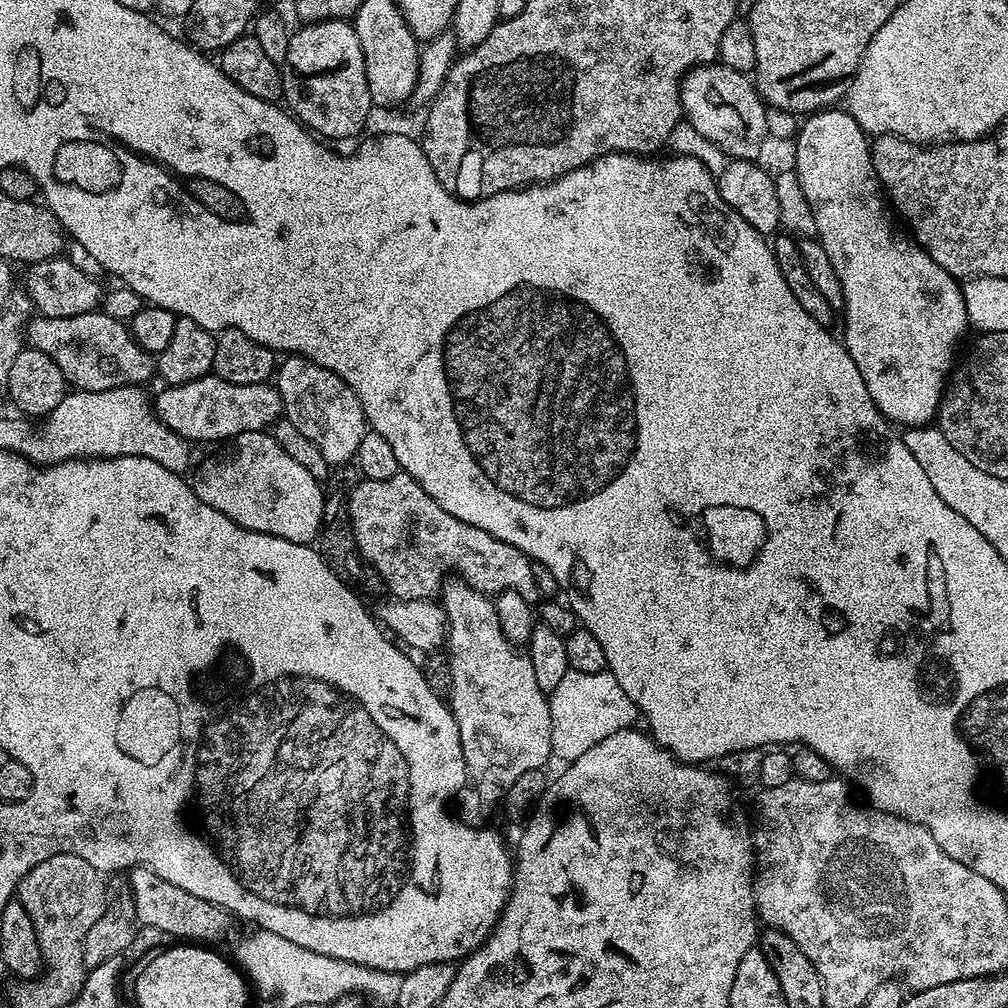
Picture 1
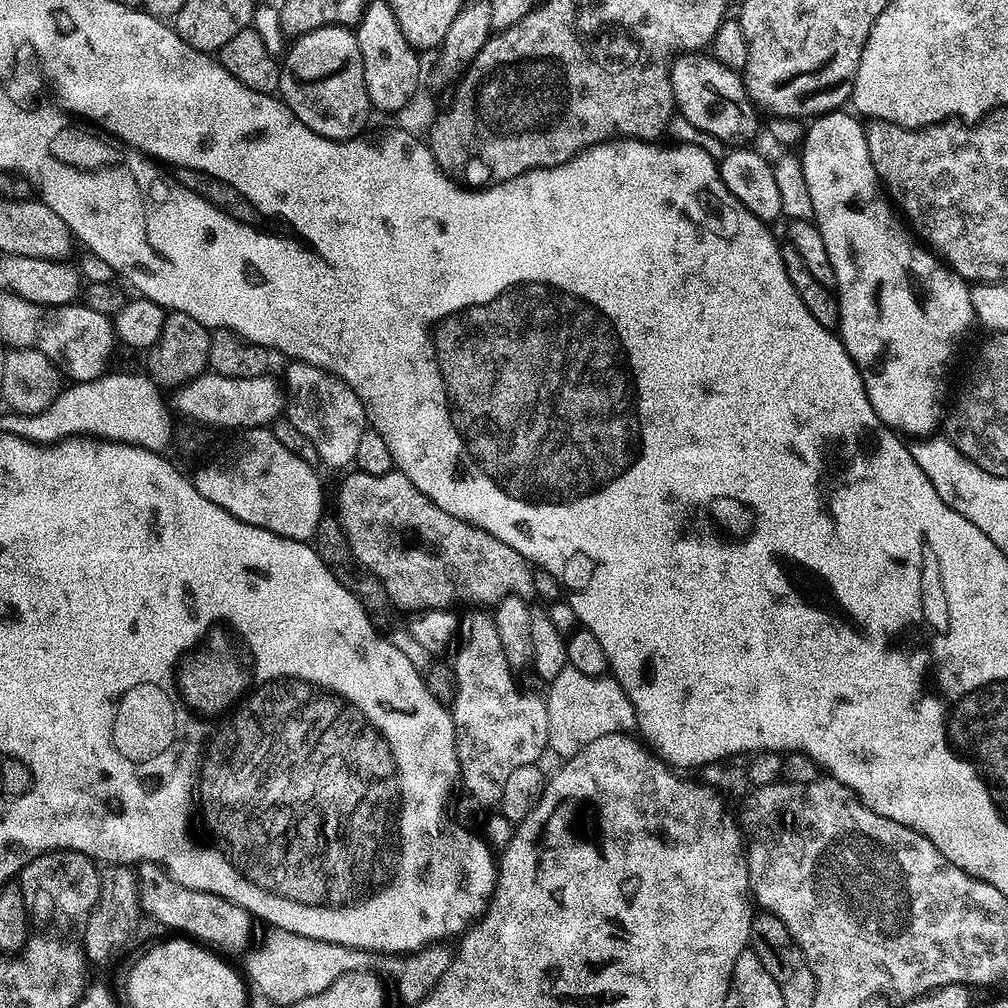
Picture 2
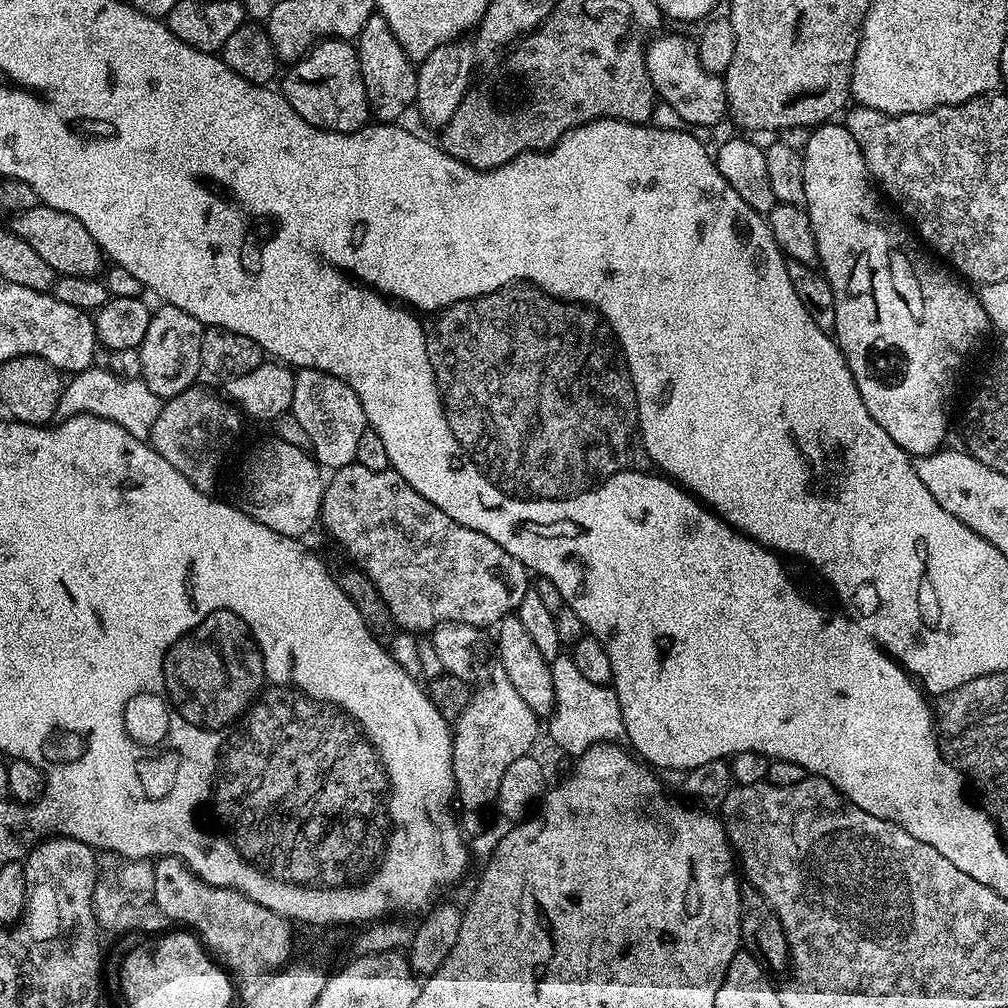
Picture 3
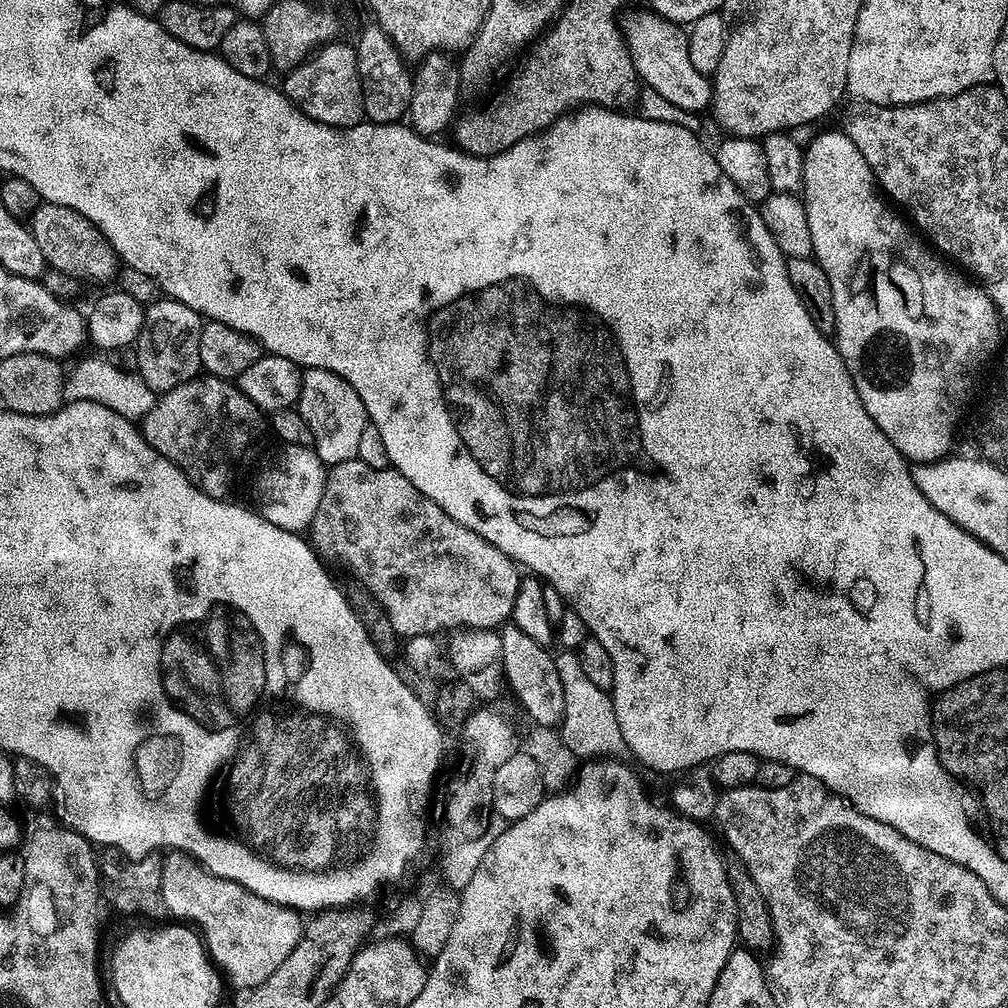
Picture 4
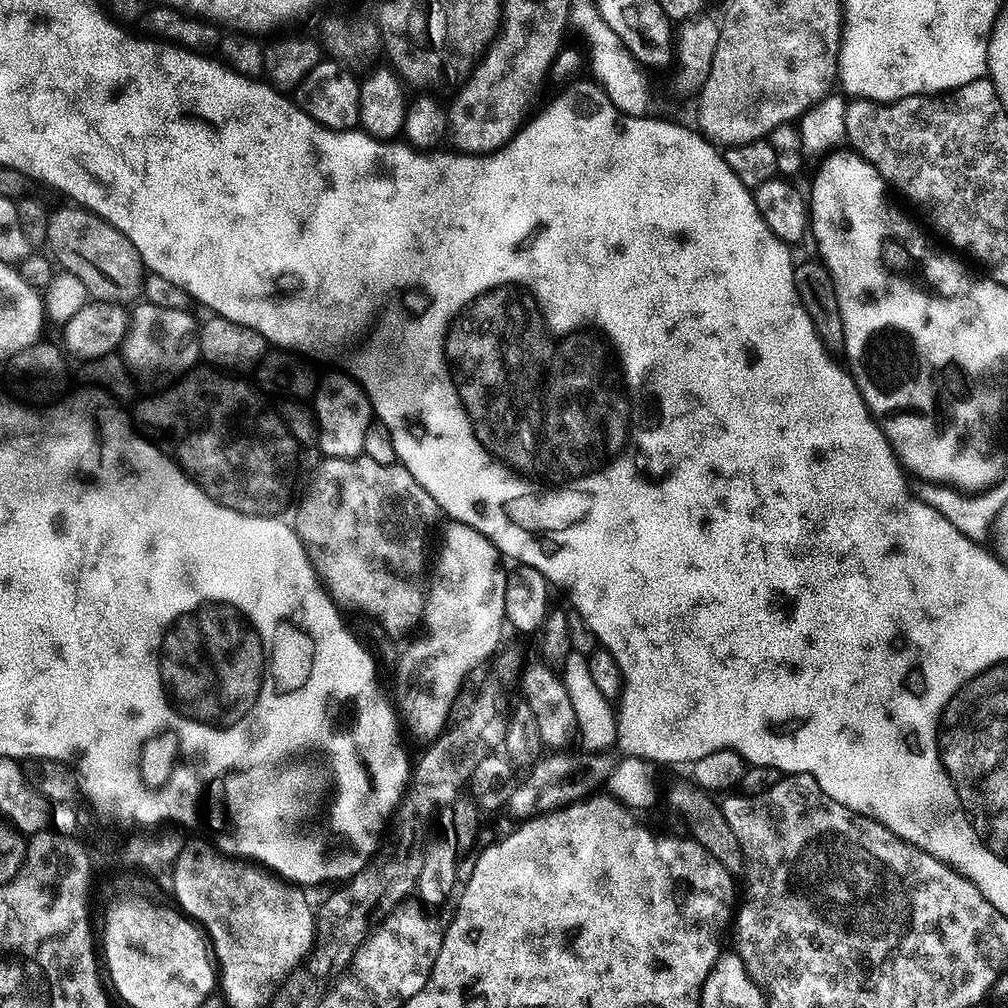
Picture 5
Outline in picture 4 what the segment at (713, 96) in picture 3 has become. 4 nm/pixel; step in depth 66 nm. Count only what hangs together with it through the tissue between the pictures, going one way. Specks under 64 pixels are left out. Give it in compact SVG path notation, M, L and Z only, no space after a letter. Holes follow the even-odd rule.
M644 6L626 12L619 17L618 23L632 65L636 67L637 77L647 87L662 94L666 102L672 102L682 110L695 114L700 114L703 108L705 111L712 102L712 81L698 74L698 70L694 70L694 62L690 62L688 32L681 25L670 22Z

